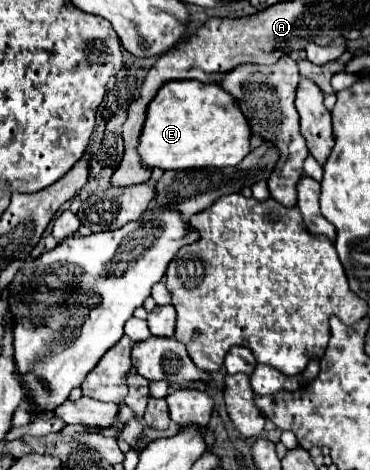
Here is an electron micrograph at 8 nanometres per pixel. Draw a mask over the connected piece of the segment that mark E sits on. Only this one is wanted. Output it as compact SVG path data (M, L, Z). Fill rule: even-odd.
M173 81L163 85L149 103L147 121L139 141L139 153L145 165L161 169L201 169L229 167L243 161L251 151L251 131L247 117L237 101L215 83Z

